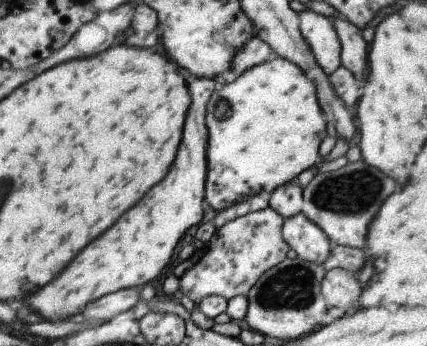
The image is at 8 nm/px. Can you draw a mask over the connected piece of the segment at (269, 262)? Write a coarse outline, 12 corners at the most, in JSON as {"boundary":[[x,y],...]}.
{"boundary":[[271,208],[225,223],[180,294],[246,296],[287,259]]}

